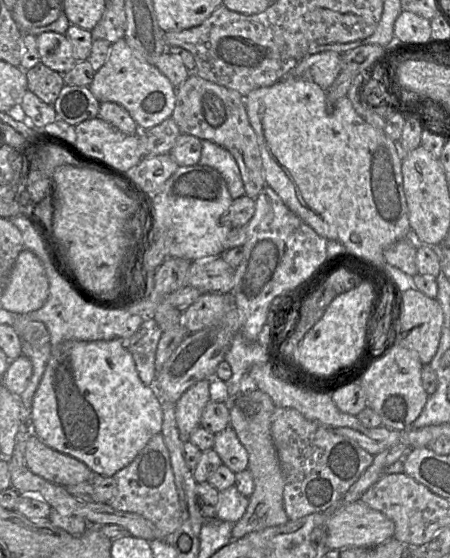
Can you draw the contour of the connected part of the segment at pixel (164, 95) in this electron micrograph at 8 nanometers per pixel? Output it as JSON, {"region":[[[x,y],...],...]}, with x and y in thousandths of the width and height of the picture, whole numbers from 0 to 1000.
{"region":[[[278,68],[247,79],[240,104],[196,154],[222,183],[256,183],[276,192],[311,233],[353,224],[380,210],[391,185],[391,158],[344,116],[309,102]]]}

